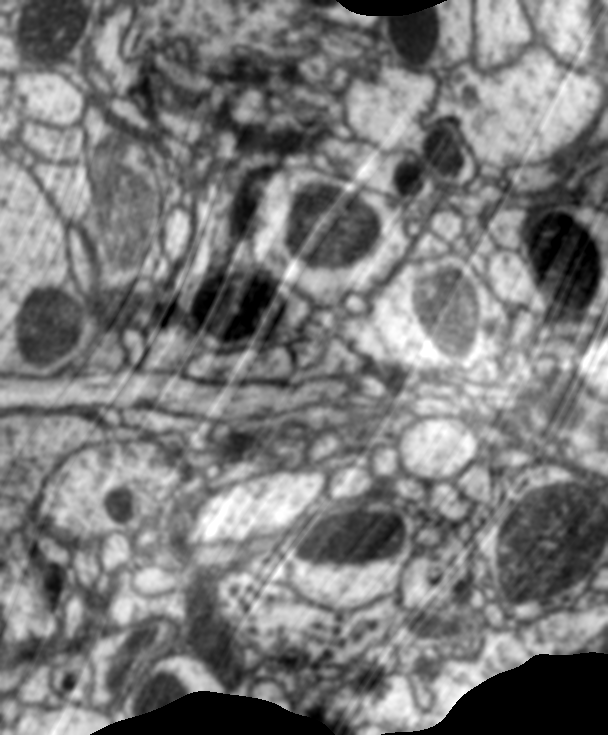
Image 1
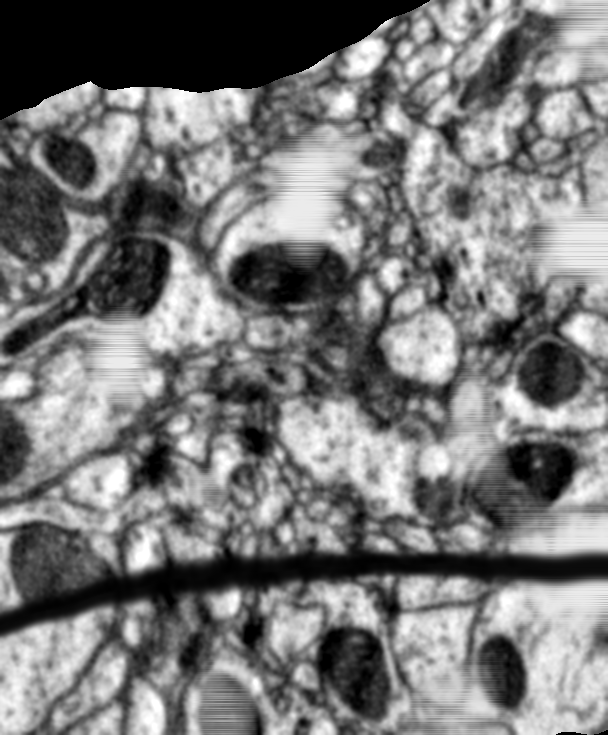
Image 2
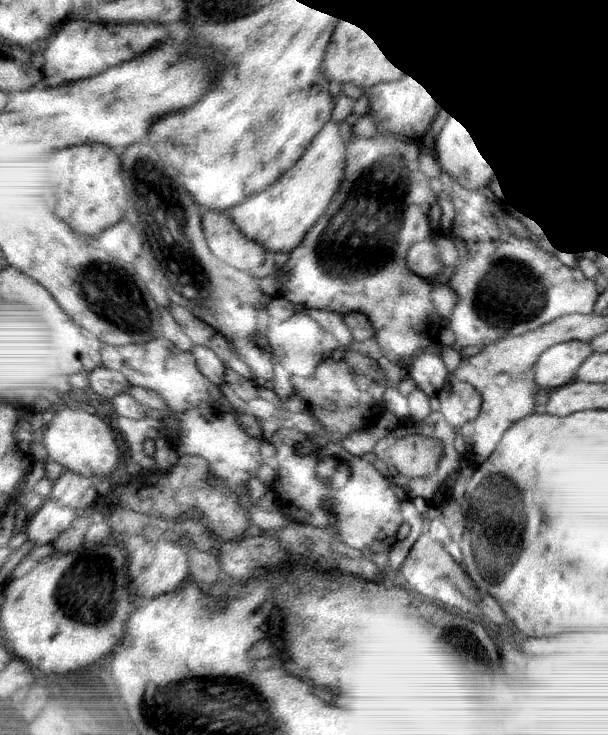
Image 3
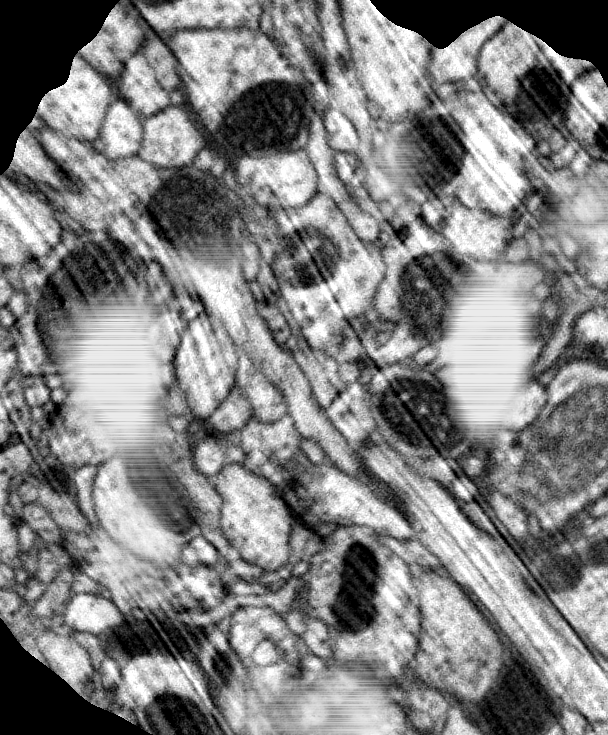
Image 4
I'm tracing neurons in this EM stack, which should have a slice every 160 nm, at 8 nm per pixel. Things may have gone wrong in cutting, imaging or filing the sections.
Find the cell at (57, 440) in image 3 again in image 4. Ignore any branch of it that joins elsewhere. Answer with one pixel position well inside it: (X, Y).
(204, 366)

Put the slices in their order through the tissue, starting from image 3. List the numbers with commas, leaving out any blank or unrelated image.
3, 2, 1, 4

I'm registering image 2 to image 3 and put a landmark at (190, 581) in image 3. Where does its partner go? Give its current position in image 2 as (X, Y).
(225, 337)

